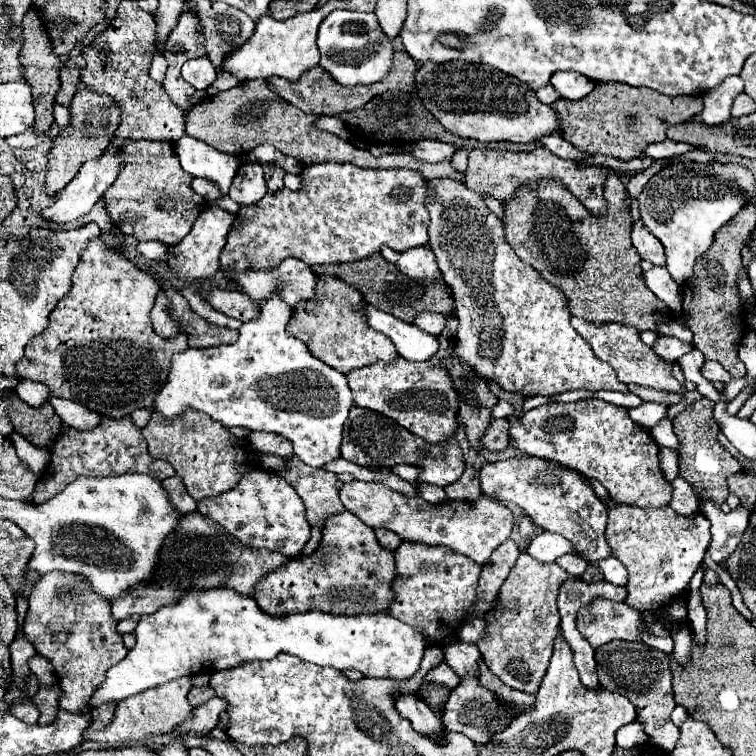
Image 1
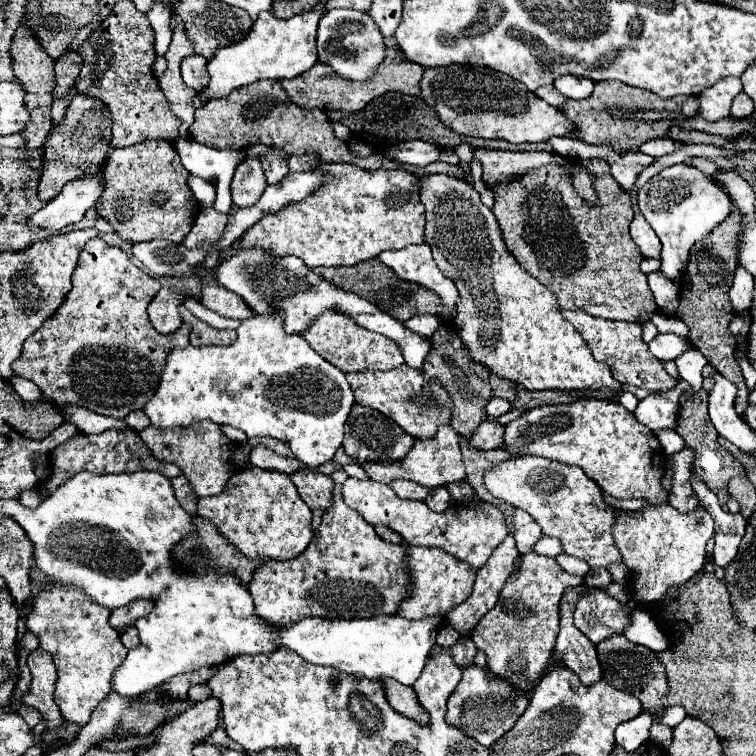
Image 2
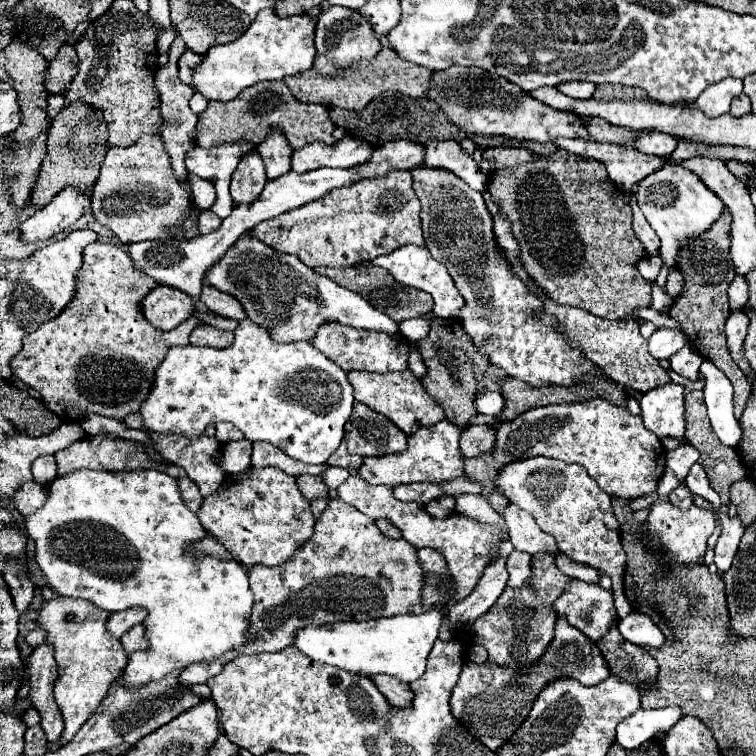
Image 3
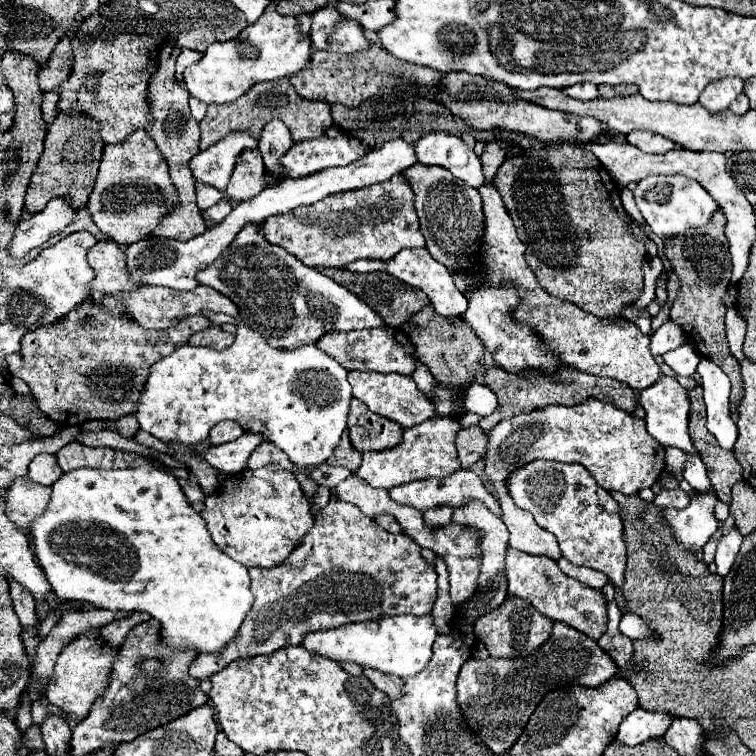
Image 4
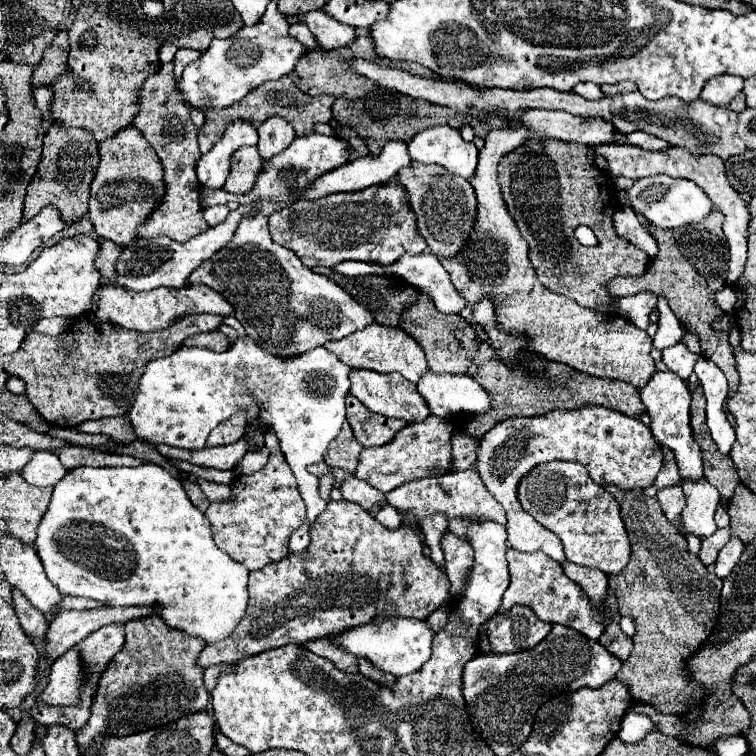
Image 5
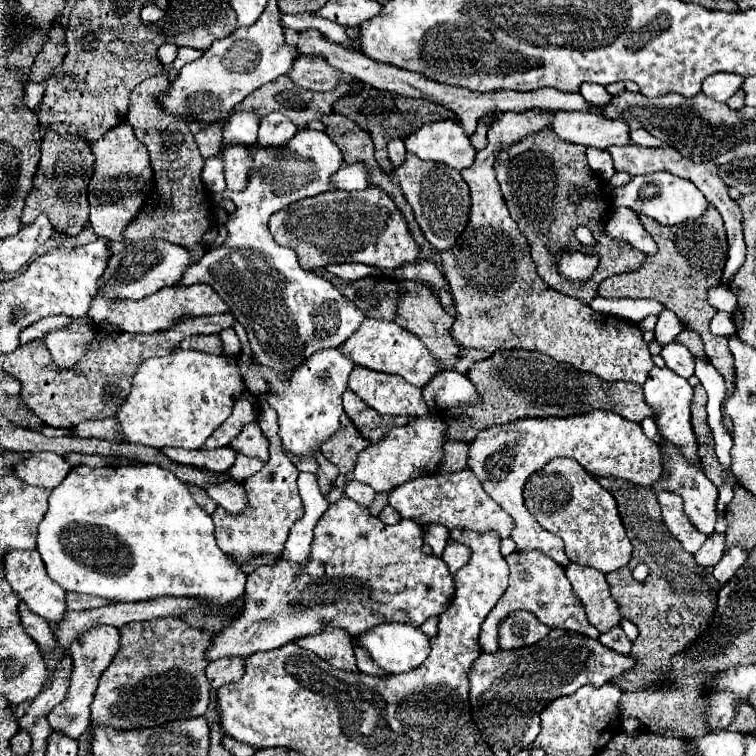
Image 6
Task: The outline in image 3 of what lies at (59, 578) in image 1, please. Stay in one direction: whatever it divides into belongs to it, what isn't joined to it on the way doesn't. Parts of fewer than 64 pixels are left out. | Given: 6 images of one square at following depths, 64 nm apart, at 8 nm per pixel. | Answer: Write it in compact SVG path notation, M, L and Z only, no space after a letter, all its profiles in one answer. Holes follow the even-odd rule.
M56 596L54 600L42 604L38 626L46 628L46 640L54 646L58 664L58 676L54 680L54 702L58 704L66 724L60 746L72 740L72 736L80 730L80 724L84 724L84 720L88 720L88 716L92 714L92 708L96 708L96 704L104 700L112 680L126 666L124 648L120 640L108 634L106 620L108 612L96 608L88 600ZM68 616L74 616L74 620L68 620Z

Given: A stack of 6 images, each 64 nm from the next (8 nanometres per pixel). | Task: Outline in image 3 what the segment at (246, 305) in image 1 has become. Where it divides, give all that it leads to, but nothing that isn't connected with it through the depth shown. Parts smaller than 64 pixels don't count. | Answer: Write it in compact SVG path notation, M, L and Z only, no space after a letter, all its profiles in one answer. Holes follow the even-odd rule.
M204 284L202 292L200 292L200 300L218 316L224 316L224 318L232 318L232 320L244 320L244 310L240 308L240 302L238 300L232 300L232 296L224 294L224 292L218 292L216 288Z

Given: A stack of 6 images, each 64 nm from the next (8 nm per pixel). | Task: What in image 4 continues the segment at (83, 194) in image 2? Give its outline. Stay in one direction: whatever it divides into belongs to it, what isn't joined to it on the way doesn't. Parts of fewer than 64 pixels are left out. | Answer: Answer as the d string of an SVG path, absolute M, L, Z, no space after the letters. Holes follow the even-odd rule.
M66 198L50 200L50 204L42 212L18 222L14 238L6 252L16 260L24 258L32 248L40 248L52 236L60 234L74 220L74 216L76 210L70 206Z

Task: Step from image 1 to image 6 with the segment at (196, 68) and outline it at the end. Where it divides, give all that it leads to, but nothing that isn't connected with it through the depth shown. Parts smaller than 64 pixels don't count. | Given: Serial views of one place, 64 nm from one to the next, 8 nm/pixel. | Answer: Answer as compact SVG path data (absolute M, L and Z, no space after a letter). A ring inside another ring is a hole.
M178 48L178 56L176 56L174 64L172 64L174 72L180 72L180 68L182 68L184 64L198 60L202 54L204 54L202 50L194 50L194 48Z

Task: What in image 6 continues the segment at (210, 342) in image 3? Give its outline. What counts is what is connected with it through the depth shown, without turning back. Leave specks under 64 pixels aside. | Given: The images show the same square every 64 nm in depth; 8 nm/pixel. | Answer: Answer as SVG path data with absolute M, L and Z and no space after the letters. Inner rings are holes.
M194 336L188 338L180 344L182 350L200 350L200 352L208 352L208 354L222 354L222 344L218 336Z

